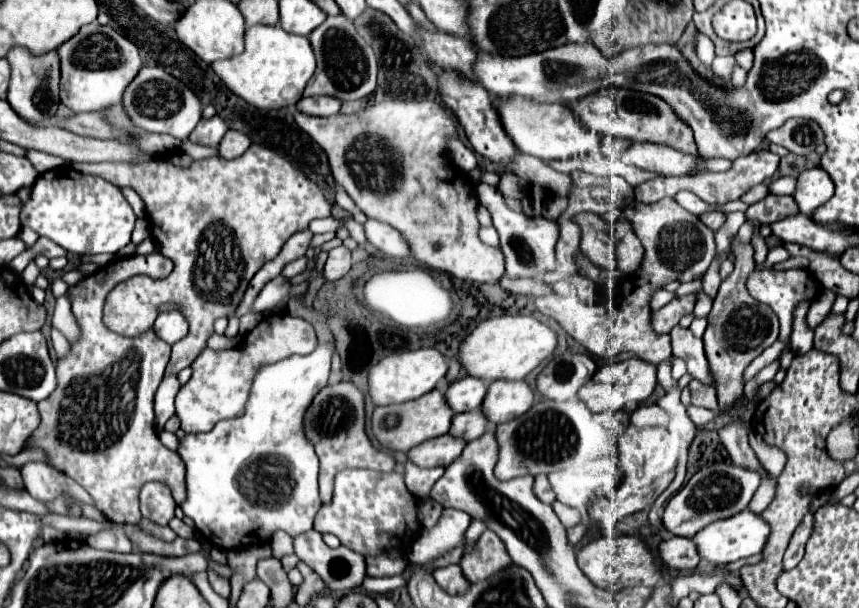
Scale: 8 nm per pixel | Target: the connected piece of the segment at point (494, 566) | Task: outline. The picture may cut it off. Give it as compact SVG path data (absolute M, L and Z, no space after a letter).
M485 530L481 534L475 554L467 554L465 558L461 558L459 564L463 568L465 578L471 580L473 584L487 580L489 576L503 568L513 566L513 562L509 560L509 552L505 550L505 544L491 530Z

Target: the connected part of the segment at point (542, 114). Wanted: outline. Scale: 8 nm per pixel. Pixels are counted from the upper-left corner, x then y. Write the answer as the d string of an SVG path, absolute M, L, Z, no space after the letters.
M509 98L509 102L505 102L505 106L501 106L497 114L501 116L505 134L509 134L513 146L521 154L529 154L541 160L563 160L583 152L599 152L599 140L603 136L583 130L583 126L577 122L577 116L563 104L543 104L529 102L529 98Z

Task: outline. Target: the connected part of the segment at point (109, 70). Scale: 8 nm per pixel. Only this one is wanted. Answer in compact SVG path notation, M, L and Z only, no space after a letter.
M87 24L57 48L61 54L61 102L77 112L97 112L121 102L127 84L137 76L143 62L137 46L111 26Z

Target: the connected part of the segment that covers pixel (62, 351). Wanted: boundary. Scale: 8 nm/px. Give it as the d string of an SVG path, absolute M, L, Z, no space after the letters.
M53 330L51 340L53 340L53 348L55 348L57 356L59 356L59 358L65 358L67 352L69 352L69 344L67 344L67 340L65 340L57 330Z

